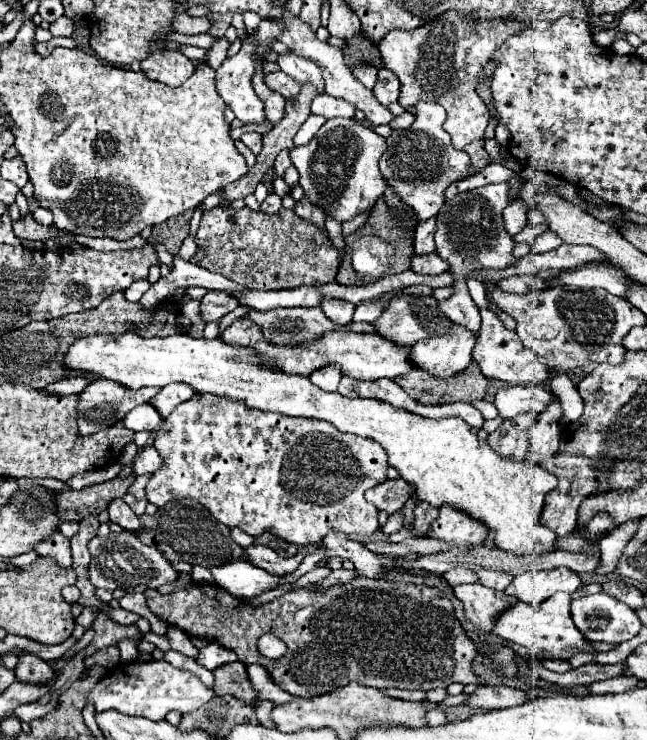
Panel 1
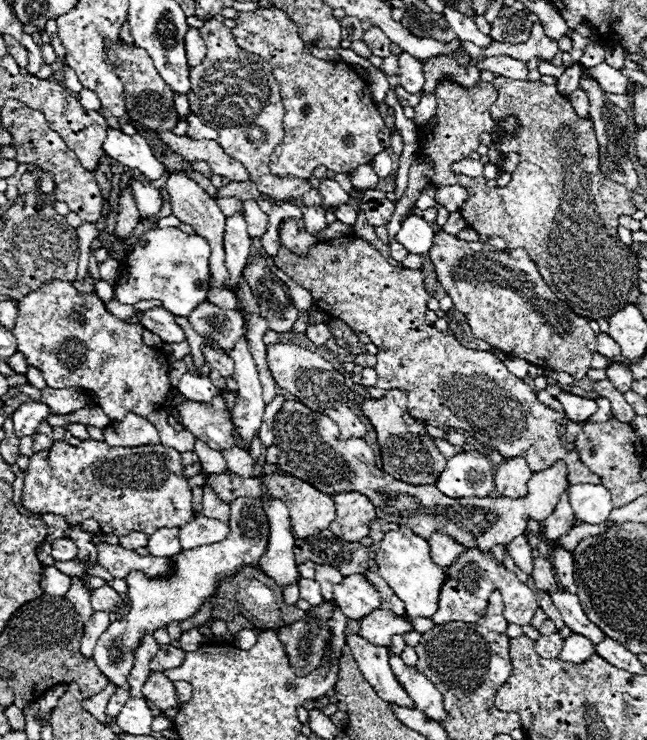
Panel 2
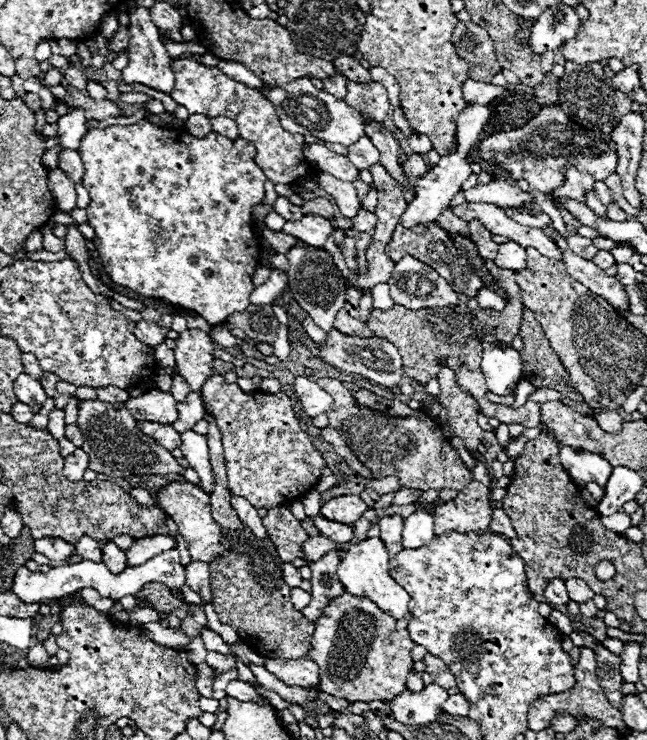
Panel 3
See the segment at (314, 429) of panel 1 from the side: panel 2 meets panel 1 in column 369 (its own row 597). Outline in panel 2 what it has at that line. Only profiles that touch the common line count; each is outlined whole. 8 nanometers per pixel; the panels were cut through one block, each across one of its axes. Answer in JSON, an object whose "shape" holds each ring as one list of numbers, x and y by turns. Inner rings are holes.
{"shape":[[466,548,464,554,458,556,454,564,446,568,448,578,444,580,438,596,438,612,430,618,432,624,448,624,448,622,476,622,486,614,488,598,494,590,502,594,504,602,504,616,508,624,530,624,538,602,534,592,522,584,512,570,506,570,502,564,494,560,490,552,482,552,478,548]]}

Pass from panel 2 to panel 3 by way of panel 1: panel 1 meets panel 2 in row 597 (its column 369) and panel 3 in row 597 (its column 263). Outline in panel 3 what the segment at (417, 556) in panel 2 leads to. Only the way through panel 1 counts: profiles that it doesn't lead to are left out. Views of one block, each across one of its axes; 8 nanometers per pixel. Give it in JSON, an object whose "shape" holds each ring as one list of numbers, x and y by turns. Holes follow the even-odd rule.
{"shape":[[378,536,366,538,358,544,352,544,342,554,342,560,338,566,338,578,342,580,342,586,346,588,348,594,358,596,358,598,370,598,374,604,378,604,378,608,382,608,384,612,388,612,390,616,394,616,398,620,408,614,410,594,390,578,388,564,390,564,390,558,388,558,388,552,386,552,382,540]]}

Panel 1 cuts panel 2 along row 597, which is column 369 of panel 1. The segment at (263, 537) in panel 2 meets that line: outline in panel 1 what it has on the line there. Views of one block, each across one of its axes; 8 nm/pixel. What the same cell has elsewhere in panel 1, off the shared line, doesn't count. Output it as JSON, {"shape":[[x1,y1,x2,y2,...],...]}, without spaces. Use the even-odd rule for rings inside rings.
{"shape":[[332,118,316,132,316,136,310,140,310,144,292,148,290,158,292,158,292,164,300,172,300,186,304,190,304,194,310,198,310,202,316,204,318,208,322,208,322,212,328,218,346,222,366,210,372,210,376,200,384,194,386,180,382,178,382,174,378,170,378,160,384,150,386,150,386,140,382,136,378,136,372,128,364,126,362,122,358,122,354,118]]}

